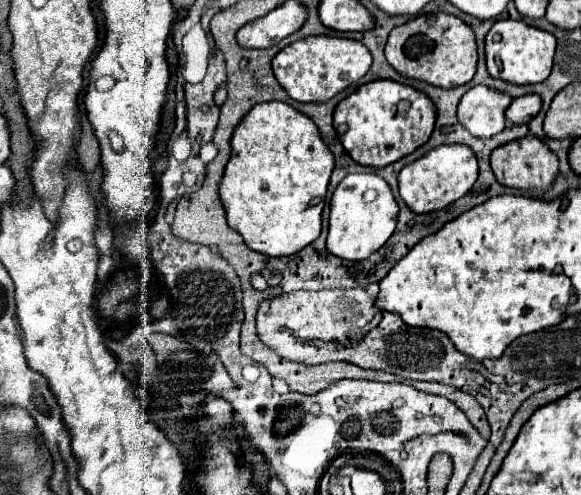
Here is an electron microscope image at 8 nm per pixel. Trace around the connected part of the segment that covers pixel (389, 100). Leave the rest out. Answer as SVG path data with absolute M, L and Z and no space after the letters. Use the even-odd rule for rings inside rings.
M387 79L361 85L353 95L343 99L335 107L335 115L333 115L335 129L341 125L347 125L345 133L341 135L341 143L345 151L351 155L351 159L359 165L375 167L375 169L385 167L413 153L423 143L427 143L433 131L433 123L435 123L435 107L431 107L431 101L427 99L427 95L419 93L413 87L405 87ZM403 99L411 101L409 115L397 113L397 103Z

